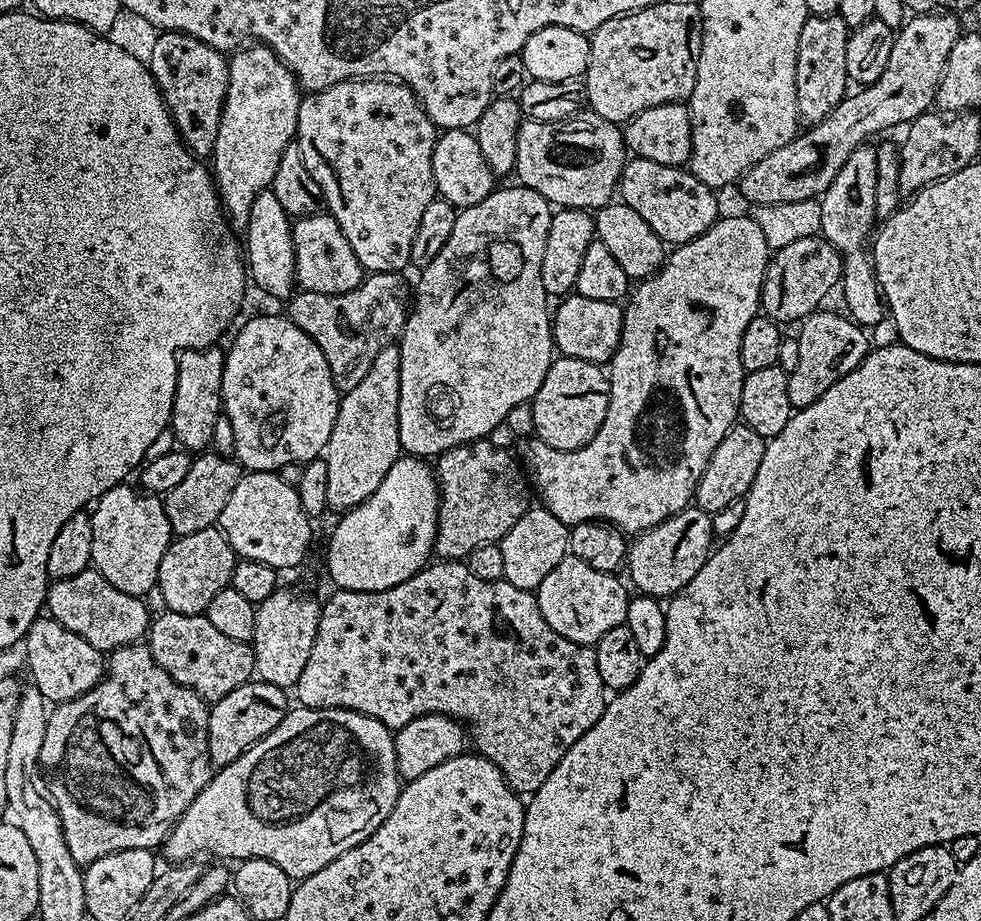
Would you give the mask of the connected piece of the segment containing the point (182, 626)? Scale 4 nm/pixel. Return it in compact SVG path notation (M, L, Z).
M161 611L161 616L151 621L146 633L146 643L158 666L174 678L182 686L194 690L203 700L215 702L230 694L247 680L253 679L256 671L256 655L249 642L234 642L234 638L226 638L202 614L178 614Z

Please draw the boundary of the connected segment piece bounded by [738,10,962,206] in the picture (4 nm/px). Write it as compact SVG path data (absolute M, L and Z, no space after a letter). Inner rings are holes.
M948 10L938 12L922 12L905 19L900 25L893 38L893 45L890 49L890 58L886 68L882 71L881 77L873 84L861 87L858 92L845 95L844 101L822 122L811 125L807 130L801 131L786 146L778 146L766 158L762 158L754 166L745 170L738 181L738 189L749 200L749 205L757 204L789 204L790 202L802 202L803 200L816 200L823 196L824 191L834 182L838 170L846 163L846 158L856 148L865 143L867 136L880 132L883 128L896 128L907 126L919 116L933 107L936 99L936 91L940 85L940 79L946 66L946 58L950 58L950 50L954 42L962 35L960 20Z

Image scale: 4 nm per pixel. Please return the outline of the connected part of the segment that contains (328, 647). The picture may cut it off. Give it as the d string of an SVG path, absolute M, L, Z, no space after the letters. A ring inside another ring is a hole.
M432 562L418 574L406 578L406 582L402 582L390 590L381 592L336 590L333 593L328 601L326 599L323 601L320 609L320 633L314 638L313 656L306 662L308 669L304 671L302 687L299 689L299 691L301 690L300 696L304 699L301 701L305 705L362 706L362 711L370 718L378 718L378 722L396 728L405 728L410 722L414 722L414 718L422 718L430 714L451 716L453 720L459 720L466 726L471 747L473 744L476 747L473 749L479 755L485 756L490 762L494 762L494 766L498 766L498 770L502 770L506 782L517 794L536 792L538 786L542 786L542 782L546 782L546 778L550 778L554 766L558 766L558 762L562 762L566 750L570 750L570 746L574 746L574 742L578 742L578 738L582 738L582 734L586 734L586 730L590 730L590 726L594 726L594 722L598 722L598 718L602 718L606 703L606 689L602 682L602 674L598 674L595 647L562 638L562 634L555 632L546 622L546 618L542 618L542 610L538 606L535 595L514 586L506 579L474 578L474 574L470 574L467 563L464 562ZM388 628L396 628L396 636L391 636ZM327 668L333 668L336 672L327 676L324 673ZM328 680L336 688L328 688ZM387 692L392 695L388 700L389 708L376 701L376 696L384 696Z

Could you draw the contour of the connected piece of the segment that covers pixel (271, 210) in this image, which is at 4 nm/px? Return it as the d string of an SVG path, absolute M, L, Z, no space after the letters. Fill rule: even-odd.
M272 191L258 194L254 198L254 206L250 206L250 218L246 235L246 272L252 280L268 296L287 302L297 291L296 259L294 258L294 238L292 237L293 221L282 210L282 202Z

